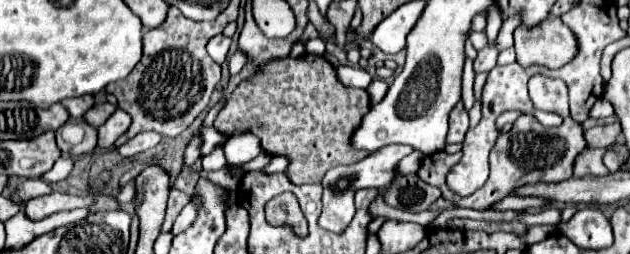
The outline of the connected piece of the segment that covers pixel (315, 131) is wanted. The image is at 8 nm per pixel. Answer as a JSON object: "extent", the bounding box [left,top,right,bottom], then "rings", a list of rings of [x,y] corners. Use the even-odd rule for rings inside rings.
{"extent":[215,54,371,184],"rings":[[[303,54],[301,58],[273,58],[261,66],[249,80],[243,80],[227,98],[225,108],[215,118],[215,128],[227,136],[251,132],[261,140],[261,148],[269,156],[285,156],[289,160],[287,178],[297,184],[321,182],[325,172],[339,164],[359,162],[369,154],[351,146],[351,136],[359,128],[363,116],[369,112],[371,100],[367,90],[347,88],[337,80],[333,64],[325,56]]]}

